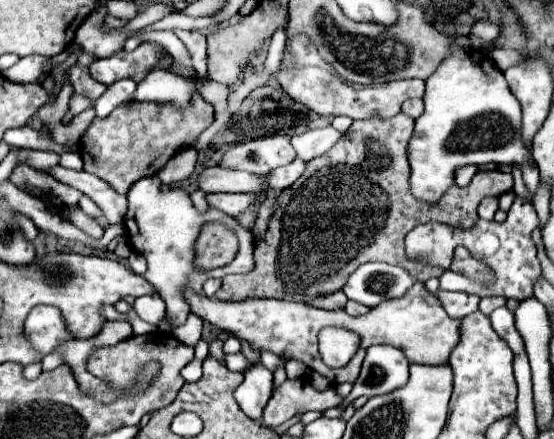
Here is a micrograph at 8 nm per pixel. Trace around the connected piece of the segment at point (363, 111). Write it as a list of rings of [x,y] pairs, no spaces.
[[[295,35],[287,41],[285,47],[285,67],[279,69],[277,81],[295,99],[297,103],[303,103],[307,109],[319,113],[319,115],[347,115],[351,119],[369,119],[375,117],[375,111],[379,111],[377,117],[387,119],[401,111],[401,103],[411,97],[421,97],[425,91],[425,83],[419,79],[407,79],[407,81],[389,81],[381,85],[365,85],[361,89],[351,87],[345,83],[339,75],[335,75],[335,69],[325,63],[325,59],[315,51],[315,43],[307,39],[307,35]]]

